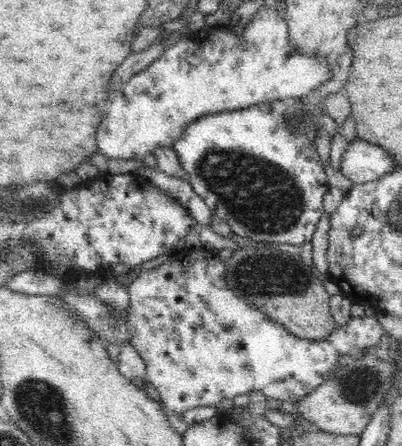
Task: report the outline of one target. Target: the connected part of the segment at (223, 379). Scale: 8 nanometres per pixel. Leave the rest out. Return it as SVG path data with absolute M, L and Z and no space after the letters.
M172 251L171 256L165 262L156 268L139 272L132 284L128 286L128 293L130 293L130 306L127 312L128 329L132 333L131 344L140 353L140 356L145 362L146 380L152 384L152 387L156 388L156 391L160 393L160 399L164 407L170 411L182 415L184 412L194 408L206 408L208 406L217 407L224 399L234 399L235 396L250 394L250 392L260 392L267 396L267 398L275 399L276 401L283 401L289 403L298 403L305 396L310 395L315 389L318 389L326 380L329 380L333 374L334 364L338 362L340 356L346 356L346 354L364 353L371 349L376 349L380 343L382 334L385 333L382 325L378 322L375 316L372 317L352 317L341 328L334 329L327 338L318 340L308 340L298 338L293 334L290 334L286 330L286 327L282 324L275 322L271 318L268 318L261 310L258 310L255 306L250 306L246 300L238 298L231 290L230 286L226 284L226 274L224 274L224 266L222 266L218 255L210 257L207 252L201 254L200 251L177 252Z

